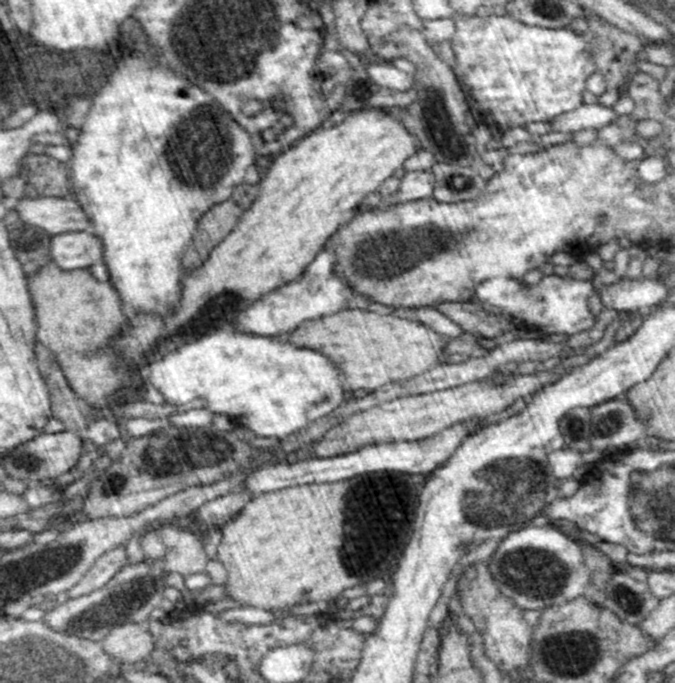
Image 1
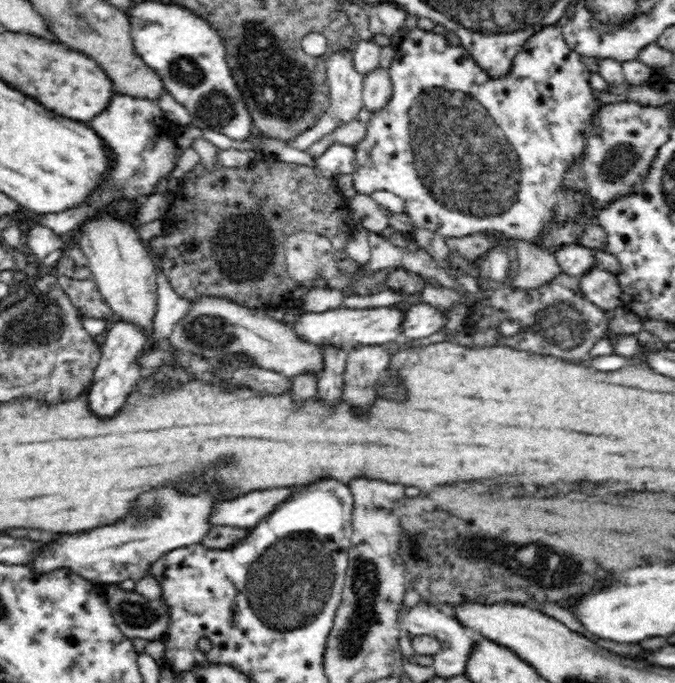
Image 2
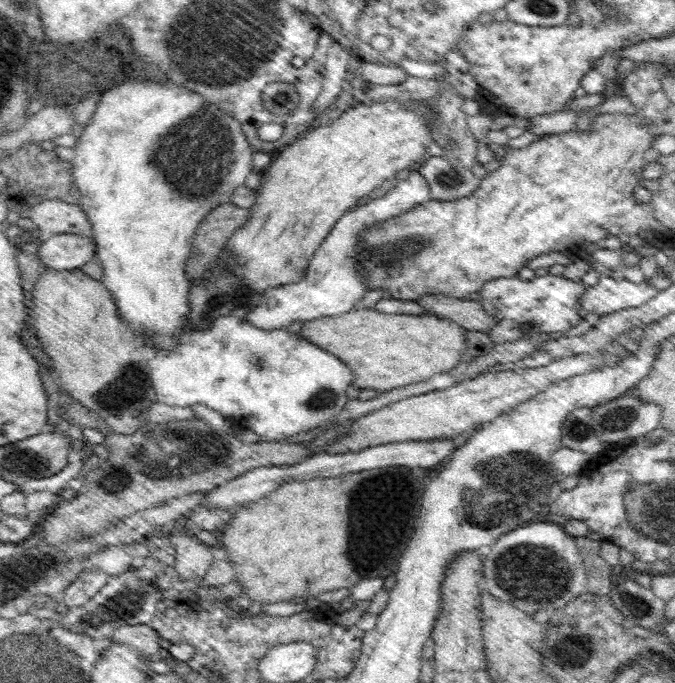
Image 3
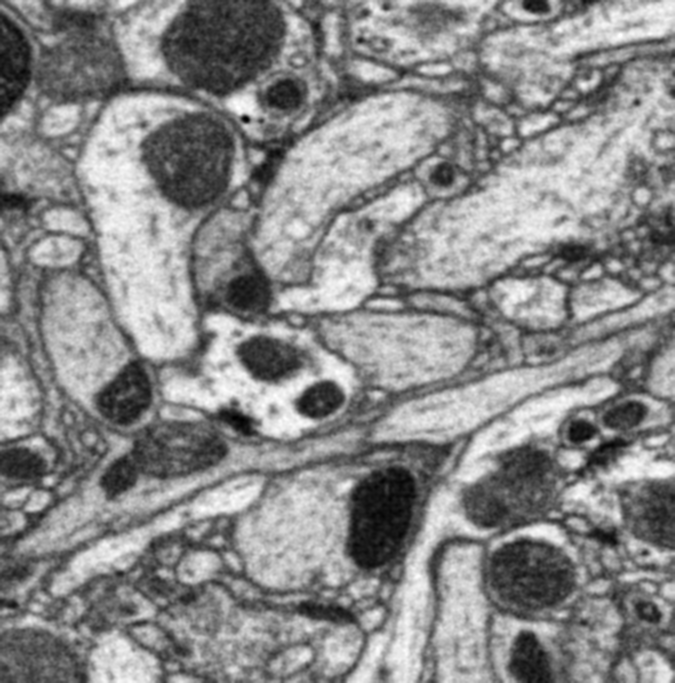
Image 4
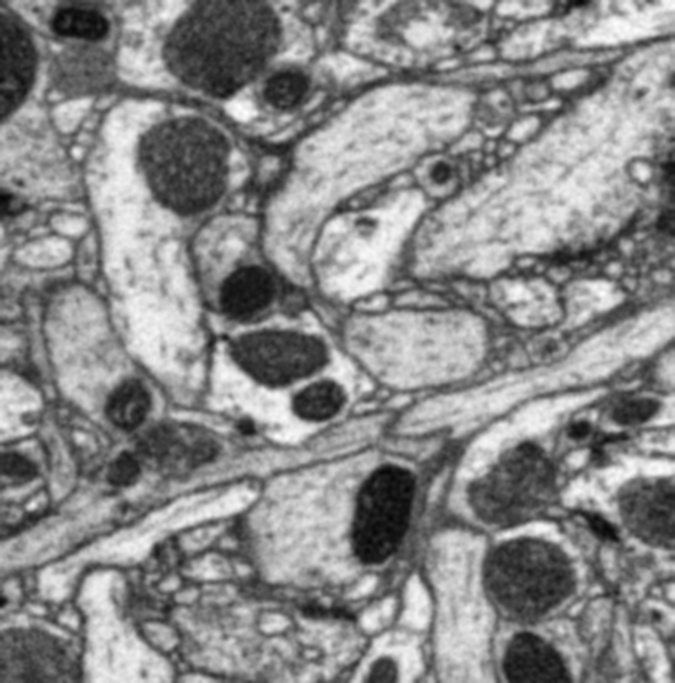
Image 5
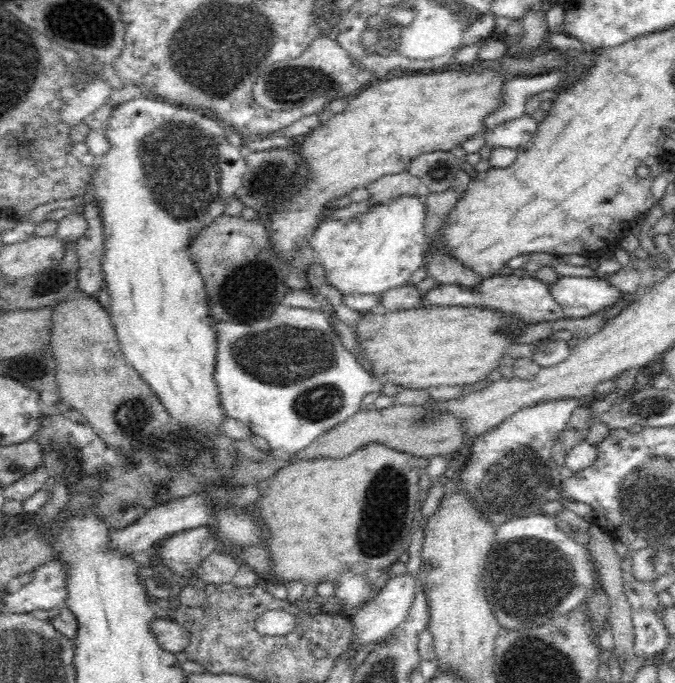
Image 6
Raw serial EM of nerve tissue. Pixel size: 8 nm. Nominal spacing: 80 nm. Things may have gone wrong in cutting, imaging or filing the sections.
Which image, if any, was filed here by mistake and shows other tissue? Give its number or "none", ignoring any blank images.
2

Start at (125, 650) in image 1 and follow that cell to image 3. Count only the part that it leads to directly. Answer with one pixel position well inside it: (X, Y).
(144, 638)

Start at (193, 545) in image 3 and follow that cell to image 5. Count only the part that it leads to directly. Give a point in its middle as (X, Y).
(213, 567)

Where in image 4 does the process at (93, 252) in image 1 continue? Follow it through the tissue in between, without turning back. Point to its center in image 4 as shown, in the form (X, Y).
(54, 252)

